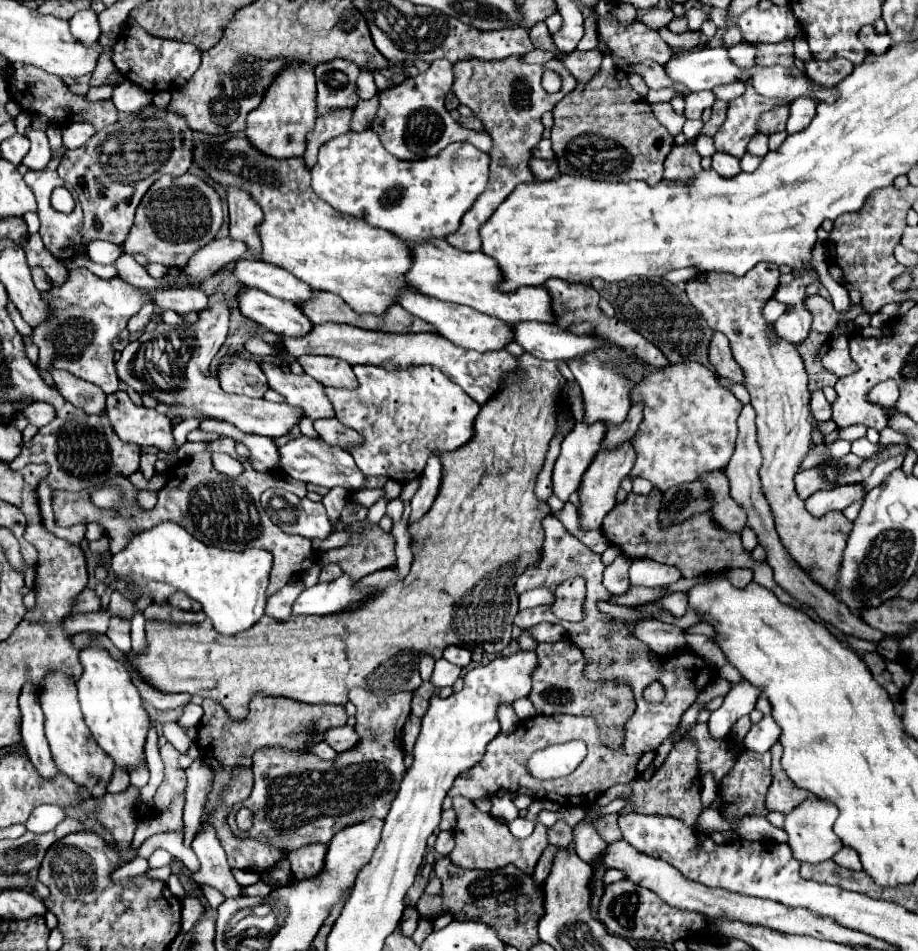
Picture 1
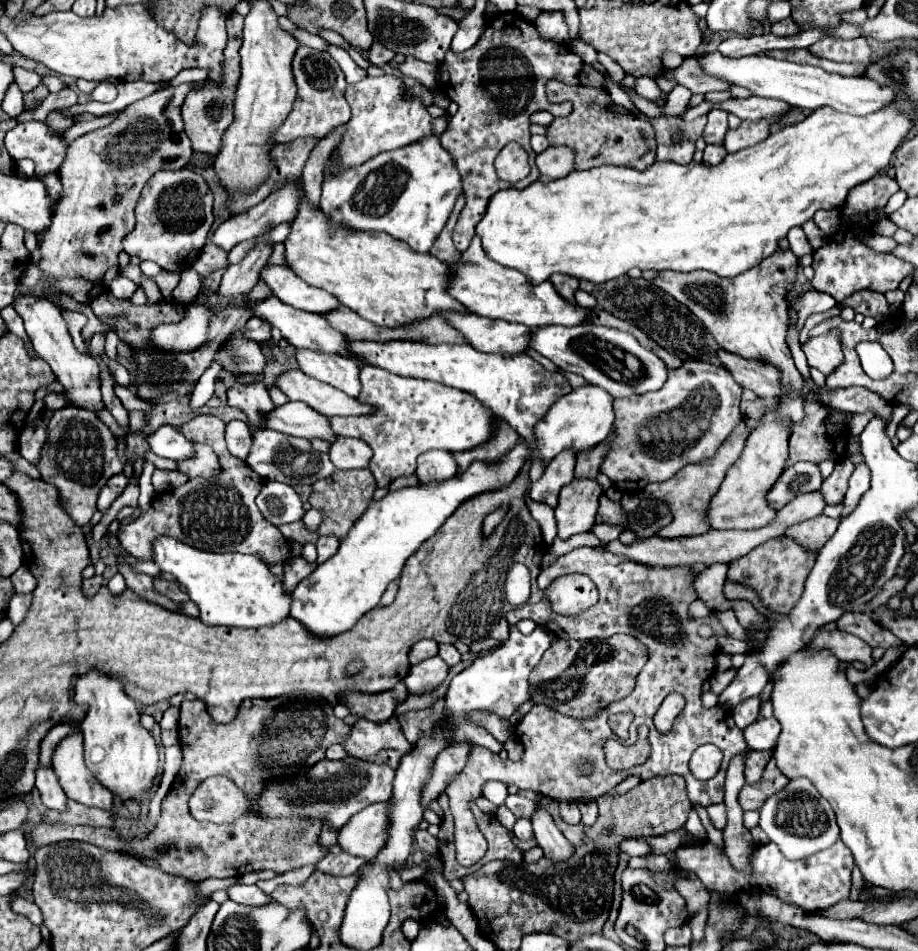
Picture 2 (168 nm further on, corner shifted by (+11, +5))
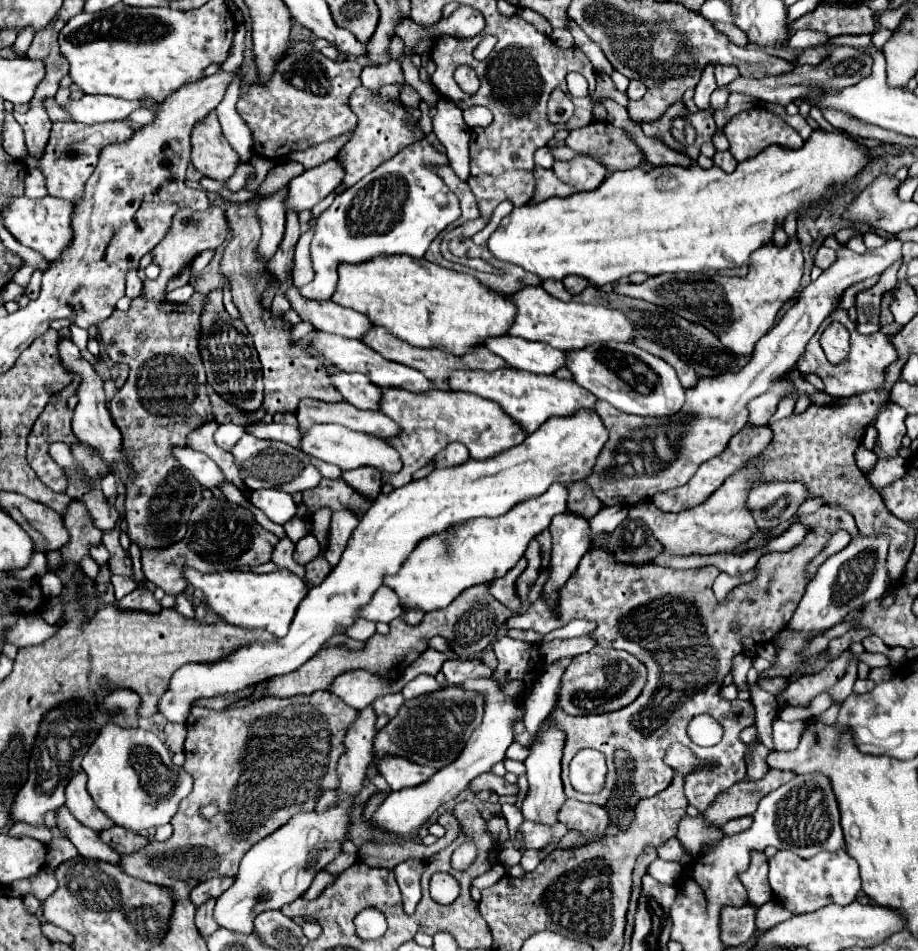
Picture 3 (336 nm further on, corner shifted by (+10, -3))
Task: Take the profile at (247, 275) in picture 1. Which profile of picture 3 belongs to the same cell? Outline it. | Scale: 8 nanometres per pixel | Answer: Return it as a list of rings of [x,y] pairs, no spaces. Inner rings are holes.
[[[292,286],[286,292],[286,298],[290,300],[292,308],[302,316],[302,320],[310,320],[316,330],[338,334],[352,340],[362,340],[366,332],[372,328],[372,322],[364,314],[334,304],[330,300],[328,302],[306,300],[296,286]]]

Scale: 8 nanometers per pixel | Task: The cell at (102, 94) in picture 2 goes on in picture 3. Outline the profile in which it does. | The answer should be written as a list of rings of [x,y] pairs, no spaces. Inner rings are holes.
[[[84,94],[80,100],[68,100],[62,108],[70,114],[72,122],[92,126],[92,124],[100,124],[100,122],[126,120],[134,110],[142,108],[142,104],[114,98],[114,96]]]

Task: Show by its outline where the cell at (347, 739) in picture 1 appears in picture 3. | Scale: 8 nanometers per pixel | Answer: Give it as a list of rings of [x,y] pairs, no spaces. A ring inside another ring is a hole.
[[[398,756],[374,760],[374,766],[386,778],[386,782],[390,784],[392,790],[402,790],[402,788],[424,784],[436,772],[436,768],[420,766],[420,764],[414,764],[406,758],[398,758]]]

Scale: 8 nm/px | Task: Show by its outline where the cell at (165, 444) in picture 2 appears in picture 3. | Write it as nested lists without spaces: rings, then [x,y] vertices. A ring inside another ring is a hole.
[[[172,448],[174,456],[180,460],[180,464],[184,468],[190,470],[190,474],[206,488],[206,490],[212,490],[212,488],[220,488],[226,478],[222,476],[222,470],[214,464],[214,460],[210,460],[206,454],[202,452],[196,452],[192,448]]]

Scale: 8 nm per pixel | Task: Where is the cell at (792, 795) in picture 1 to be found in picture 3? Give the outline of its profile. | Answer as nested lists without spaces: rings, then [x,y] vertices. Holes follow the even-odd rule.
[[[768,770],[768,774],[758,780],[758,782],[750,782],[750,780],[742,780],[738,784],[732,784],[730,790],[720,792],[716,796],[716,802],[702,812],[706,824],[726,824],[732,818],[740,818],[740,816],[752,816],[758,802],[770,794],[772,790],[776,790],[778,786],[782,786],[784,782],[792,780],[796,774],[794,772],[782,772],[782,770]]]

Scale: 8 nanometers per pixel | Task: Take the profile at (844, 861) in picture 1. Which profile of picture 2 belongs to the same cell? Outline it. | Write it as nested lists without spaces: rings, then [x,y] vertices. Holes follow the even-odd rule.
[[[854,864],[854,867],[852,869],[852,885],[850,896],[851,900],[856,901],[859,899],[859,890],[863,887],[863,885],[864,885],[863,876],[857,865]]]

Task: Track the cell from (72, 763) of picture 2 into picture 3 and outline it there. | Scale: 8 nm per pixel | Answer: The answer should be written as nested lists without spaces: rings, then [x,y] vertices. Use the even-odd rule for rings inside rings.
[[[84,772],[76,774],[70,780],[70,784],[66,786],[66,808],[72,812],[72,816],[80,824],[86,824],[94,832],[102,832],[102,830],[108,830],[114,826],[110,822],[110,818],[104,812],[100,812],[96,808],[96,804],[92,802],[92,798],[86,790],[86,774]]]

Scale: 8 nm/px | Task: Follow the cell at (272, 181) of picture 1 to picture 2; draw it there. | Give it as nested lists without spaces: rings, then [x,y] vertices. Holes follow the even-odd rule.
[[[305,192],[283,244],[285,262],[301,280],[333,294],[343,306],[377,326],[395,328],[445,310],[467,312],[445,292],[449,274],[445,262],[413,252],[405,242],[385,232],[353,232],[349,226],[337,226],[321,208],[309,204]]]

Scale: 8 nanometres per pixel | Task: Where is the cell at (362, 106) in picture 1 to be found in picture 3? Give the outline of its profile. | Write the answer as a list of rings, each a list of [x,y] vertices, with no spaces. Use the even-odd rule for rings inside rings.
[[[314,226],[310,232],[302,234],[298,244],[296,244],[296,254],[294,254],[294,286],[302,288],[306,286],[312,276],[314,276],[314,270],[312,270],[312,264],[310,264],[310,240],[312,240],[312,234],[314,234]]]

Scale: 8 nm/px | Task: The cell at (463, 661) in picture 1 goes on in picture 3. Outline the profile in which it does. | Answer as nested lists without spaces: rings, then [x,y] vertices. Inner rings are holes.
[[[456,658],[448,660],[442,666],[442,672],[446,676],[446,682],[450,684],[462,684],[468,678],[490,678],[490,668],[482,664],[482,658]]]

